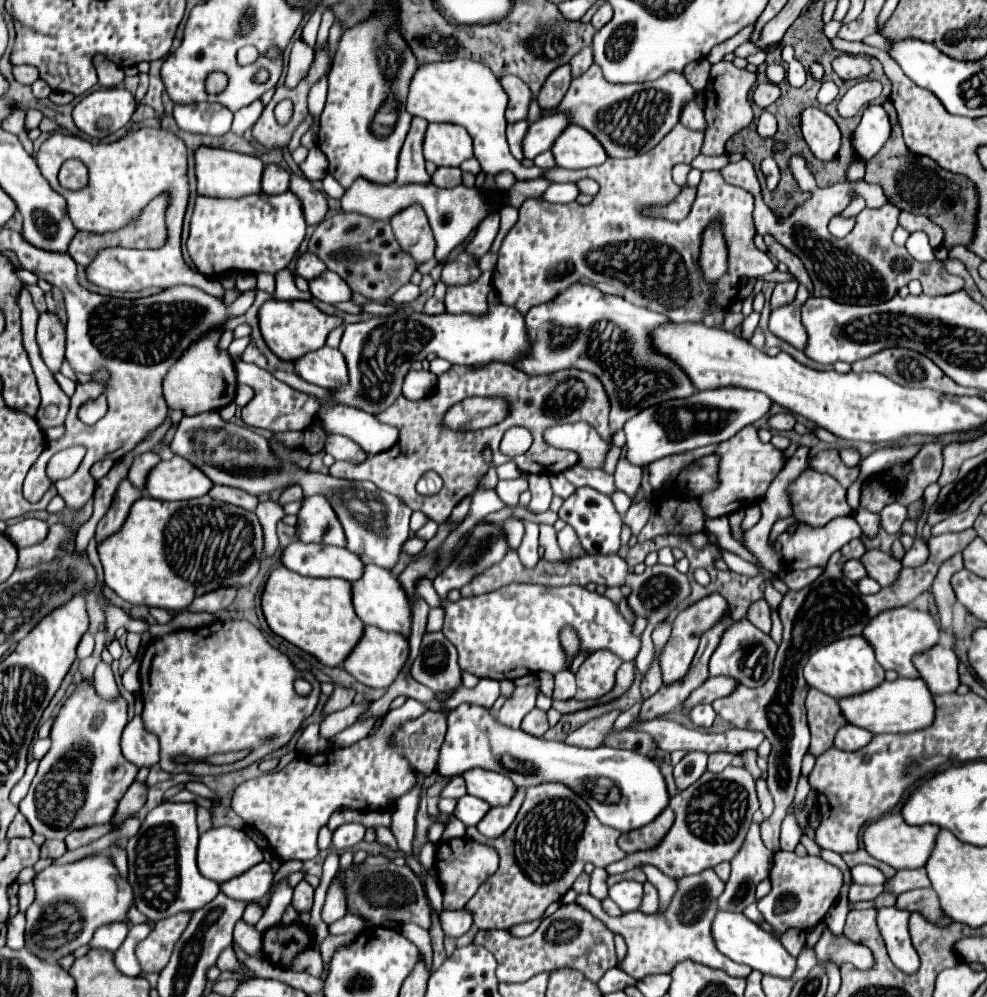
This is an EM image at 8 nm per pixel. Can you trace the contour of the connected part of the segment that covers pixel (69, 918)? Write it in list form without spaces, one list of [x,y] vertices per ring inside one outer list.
[[[95,854],[89,858],[83,858],[79,862],[67,864],[67,866],[49,866],[43,872],[39,872],[33,880],[35,884],[35,900],[27,908],[27,930],[25,930],[25,948],[31,950],[35,956],[39,956],[45,962],[57,962],[59,958],[71,954],[79,946],[87,944],[93,936],[93,932],[115,920],[127,920],[127,908],[133,904],[133,892],[131,886],[119,878],[117,868],[113,866],[111,858],[105,854]]]

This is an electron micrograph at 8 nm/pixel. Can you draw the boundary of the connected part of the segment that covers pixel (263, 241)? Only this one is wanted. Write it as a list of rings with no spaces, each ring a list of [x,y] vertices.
[[[285,192],[277,196],[269,196],[269,194],[245,196],[243,200],[215,200],[207,196],[197,196],[187,250],[197,270],[209,278],[217,278],[219,274],[235,272],[235,270],[249,274],[259,274],[259,272],[275,274],[295,258],[301,242],[305,240],[305,232],[307,232],[307,224],[305,224],[303,206],[299,202],[299,196],[293,192]]]

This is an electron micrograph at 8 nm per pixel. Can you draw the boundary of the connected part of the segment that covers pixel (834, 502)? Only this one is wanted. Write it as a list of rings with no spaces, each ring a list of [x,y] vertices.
[[[807,468],[799,476],[799,480],[795,480],[791,484],[789,492],[791,492],[791,502],[793,502],[793,516],[787,518],[787,520],[777,520],[775,522],[775,526],[773,526],[773,530],[769,534],[768,543],[770,545],[793,522],[807,522],[811,526],[823,526],[823,524],[827,524],[835,516],[847,516],[847,514],[851,514],[851,508],[847,504],[847,490],[833,476],[829,476],[829,474],[821,474],[821,472],[815,472],[815,470]]]

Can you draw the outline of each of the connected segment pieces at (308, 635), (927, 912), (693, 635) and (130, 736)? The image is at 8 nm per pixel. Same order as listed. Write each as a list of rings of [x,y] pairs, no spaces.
[[[285,566],[275,568],[267,580],[261,606],[267,624],[275,634],[331,668],[341,666],[347,660],[365,632],[365,624],[353,608],[351,582],[341,578],[303,578]]]
[[[923,888],[923,890],[909,890],[897,896],[895,900],[895,908],[899,910],[917,910],[921,912],[927,920],[935,922],[935,924],[949,924],[949,918],[943,918],[941,908],[939,908],[939,900],[935,896],[935,892],[931,888]]]
[[[711,594],[699,602],[695,602],[693,606],[689,606],[687,610],[683,610],[675,622],[673,622],[673,632],[671,638],[667,642],[667,646],[663,648],[663,656],[661,656],[661,670],[663,670],[663,680],[665,684],[671,684],[679,678],[683,678],[689,670],[689,664],[693,660],[693,654],[699,646],[699,638],[703,632],[711,630],[719,620],[723,620],[727,614],[731,614],[731,606],[727,604],[727,600],[721,594]]]
[[[141,714],[133,716],[133,720],[129,720],[129,724],[125,726],[121,736],[121,750],[123,756],[139,768],[151,768],[155,762],[159,762],[159,740],[145,728]]]

